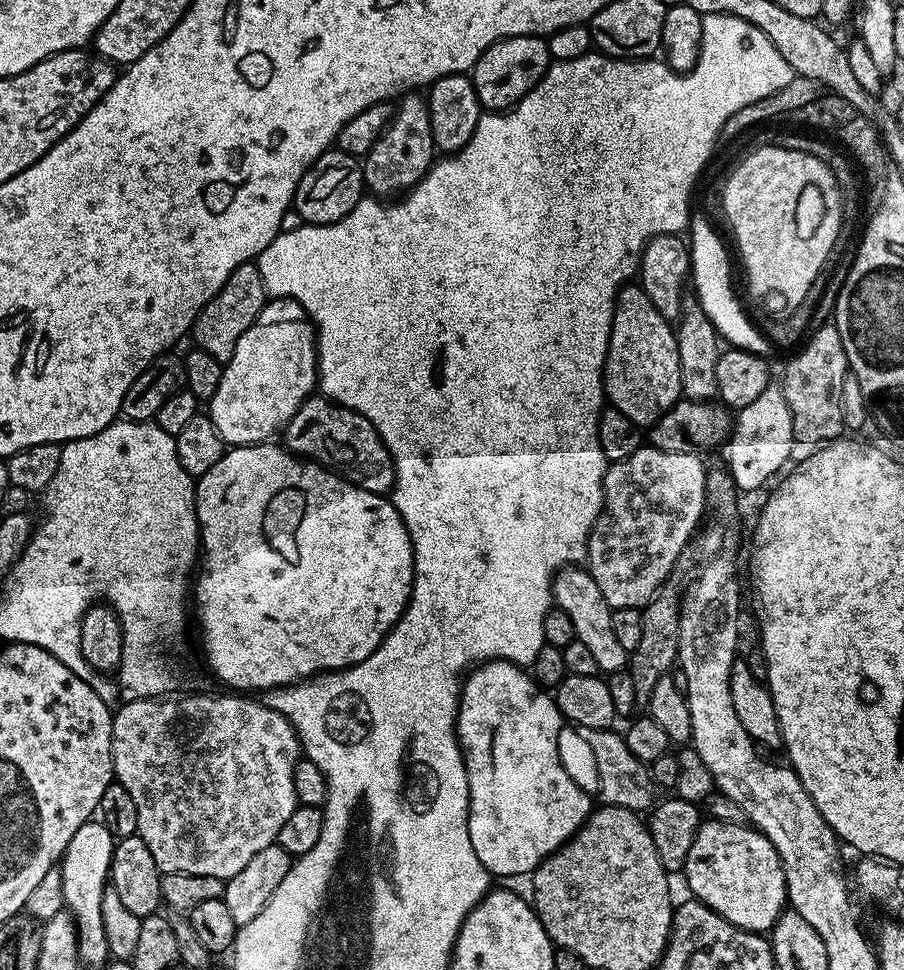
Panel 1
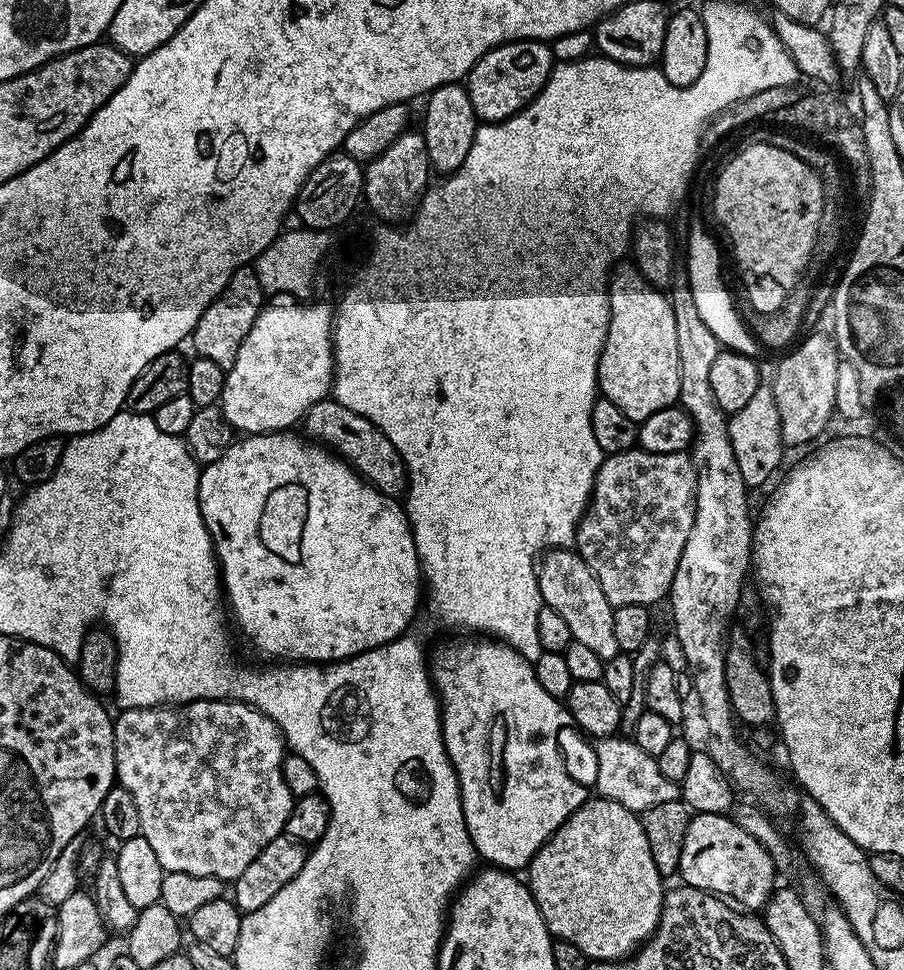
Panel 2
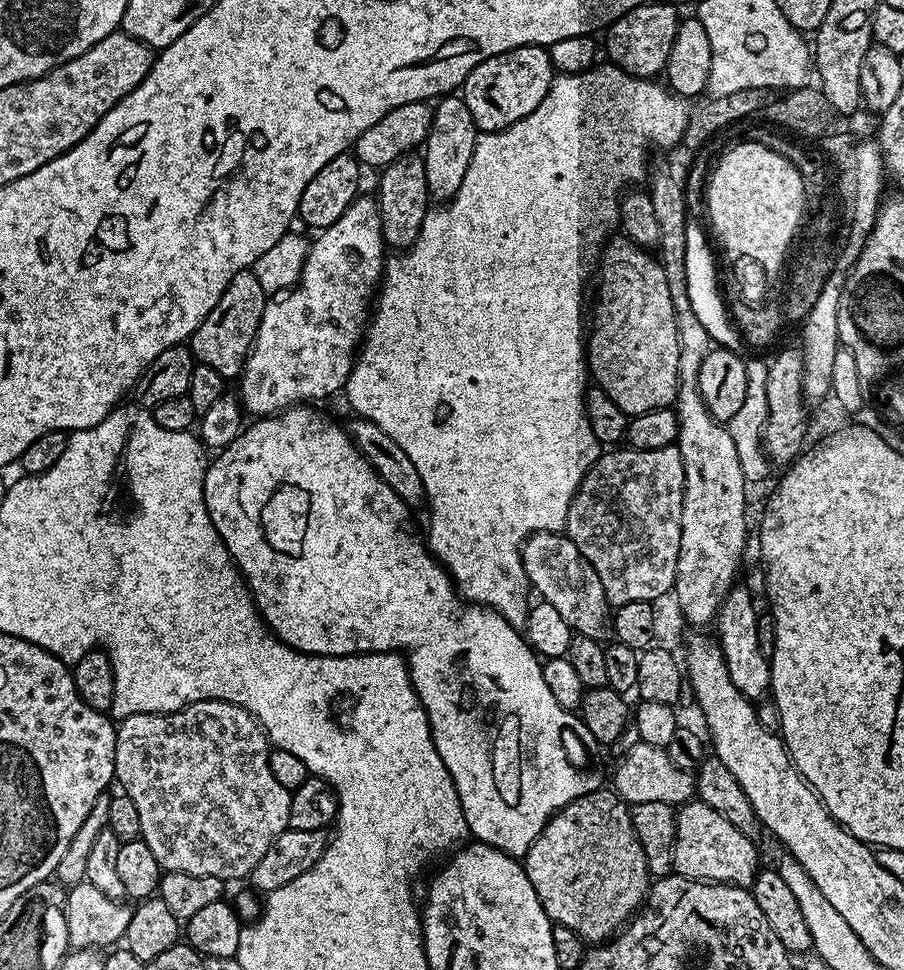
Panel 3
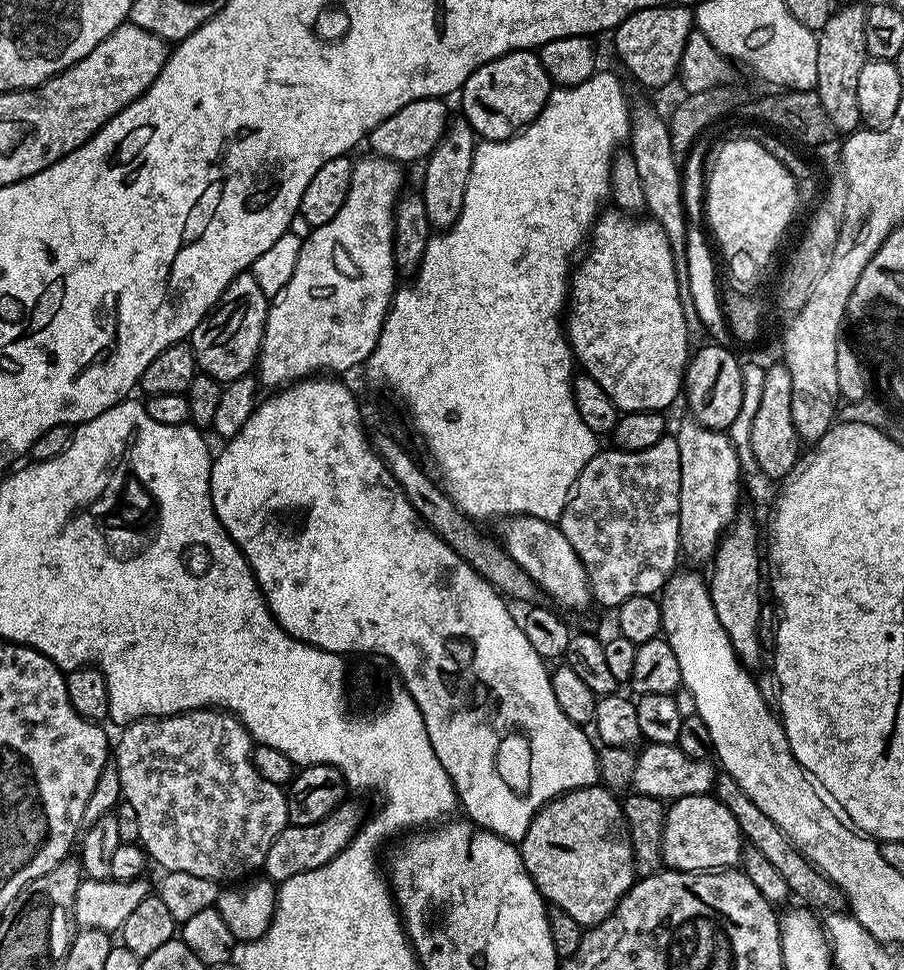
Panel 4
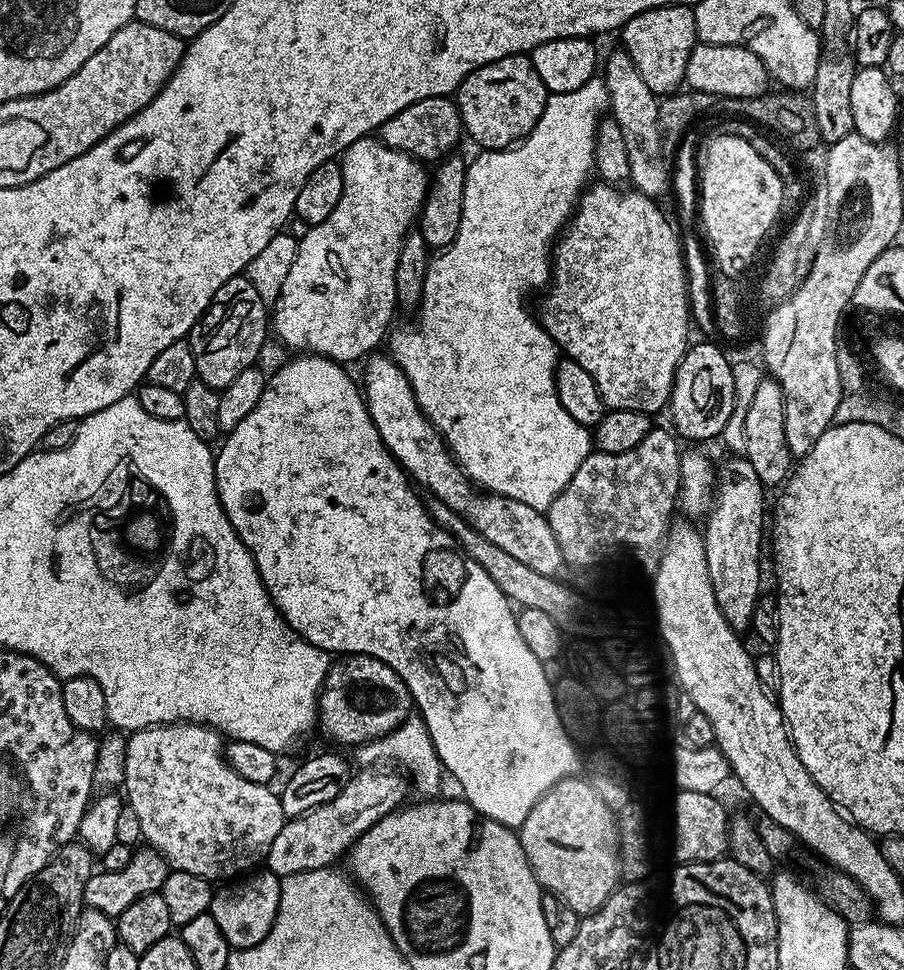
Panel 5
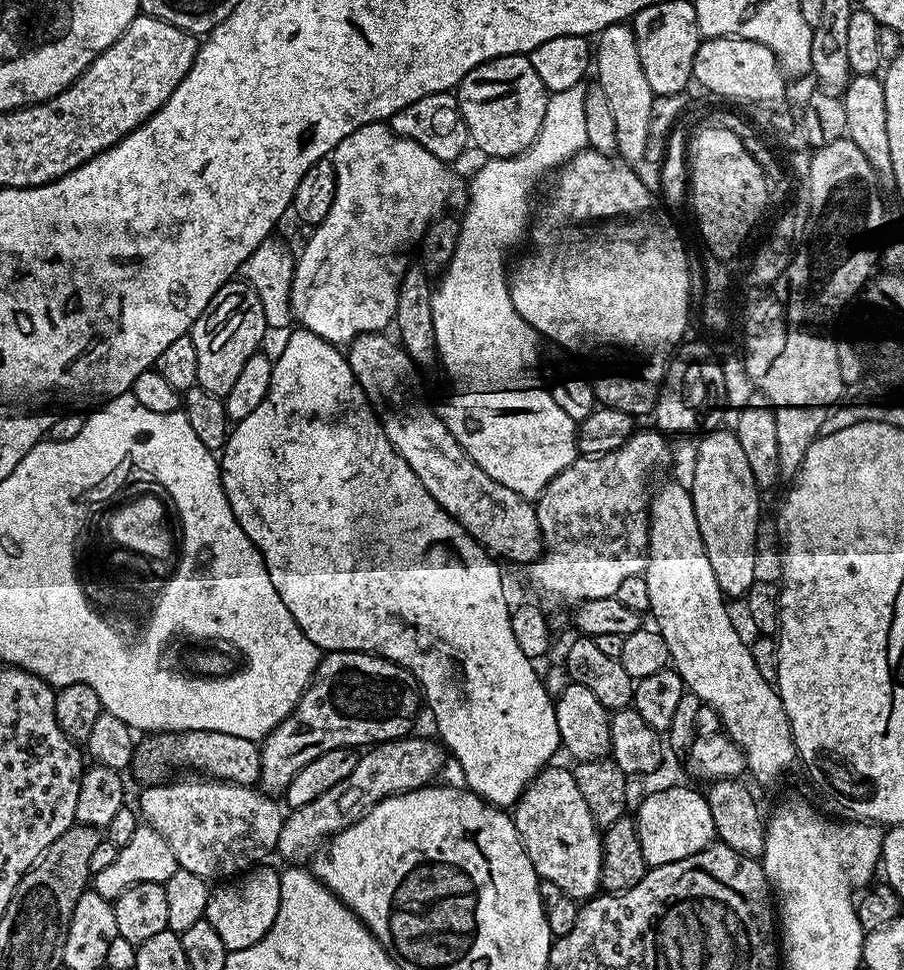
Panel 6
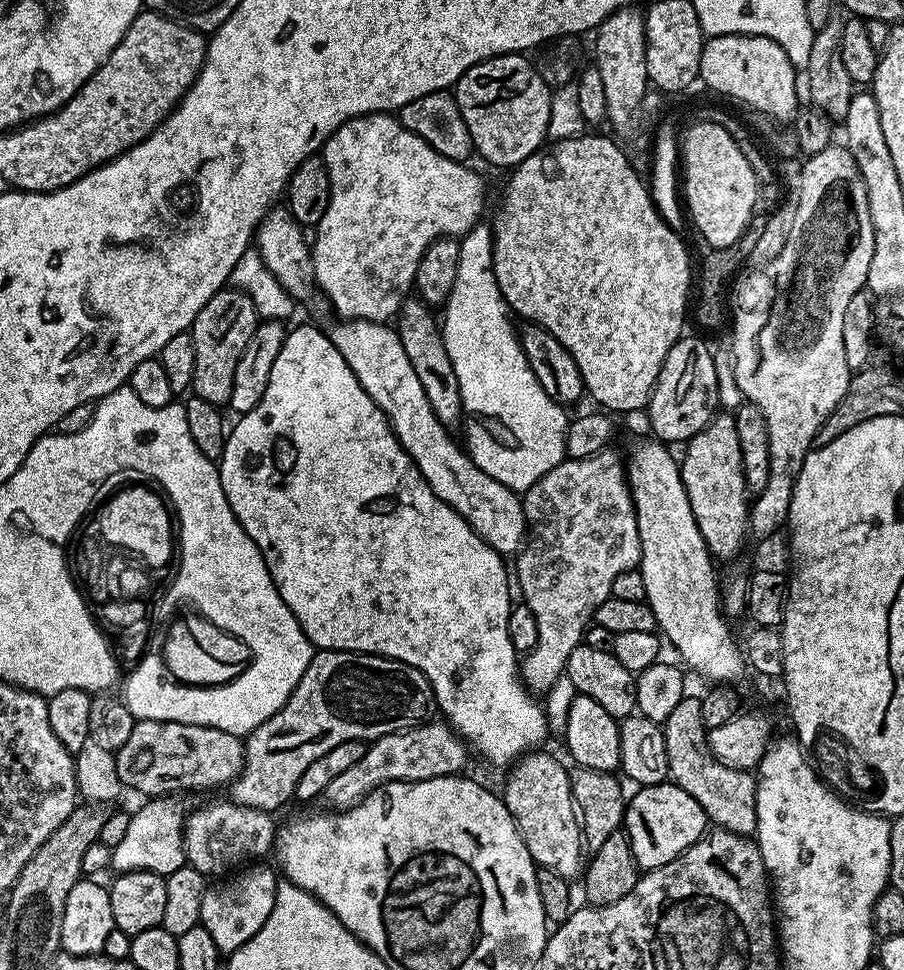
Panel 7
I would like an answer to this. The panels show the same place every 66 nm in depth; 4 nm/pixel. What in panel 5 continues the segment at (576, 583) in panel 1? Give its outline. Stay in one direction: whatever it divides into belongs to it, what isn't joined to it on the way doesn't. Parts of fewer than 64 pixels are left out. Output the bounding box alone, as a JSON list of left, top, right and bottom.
[362,355,565,577]

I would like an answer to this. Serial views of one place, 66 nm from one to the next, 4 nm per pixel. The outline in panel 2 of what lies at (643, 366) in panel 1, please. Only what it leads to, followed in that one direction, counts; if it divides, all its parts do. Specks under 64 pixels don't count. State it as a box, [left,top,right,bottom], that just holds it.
[596,266,679,422]

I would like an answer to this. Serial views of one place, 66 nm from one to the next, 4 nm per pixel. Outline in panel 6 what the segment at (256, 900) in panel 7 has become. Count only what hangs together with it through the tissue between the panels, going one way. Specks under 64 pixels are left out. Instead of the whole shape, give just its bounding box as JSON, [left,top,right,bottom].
[204,866,281,952]

